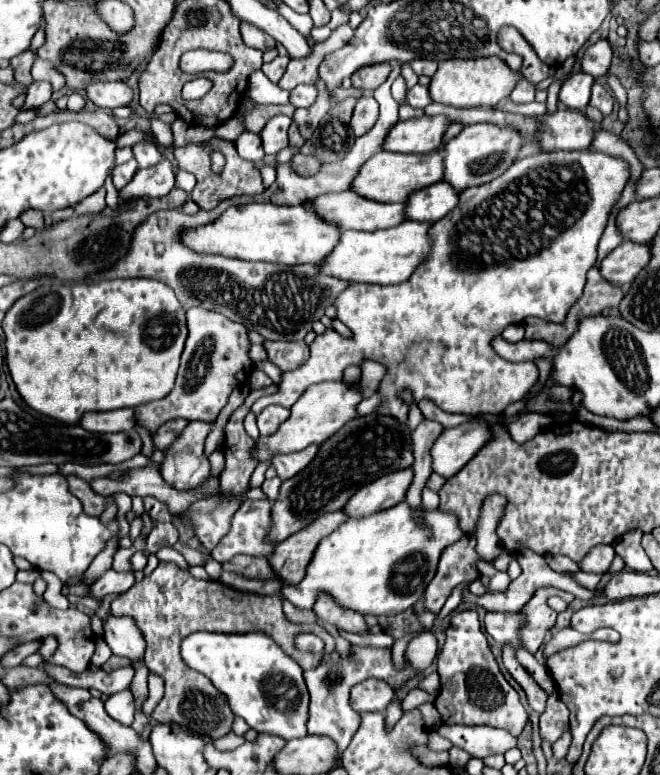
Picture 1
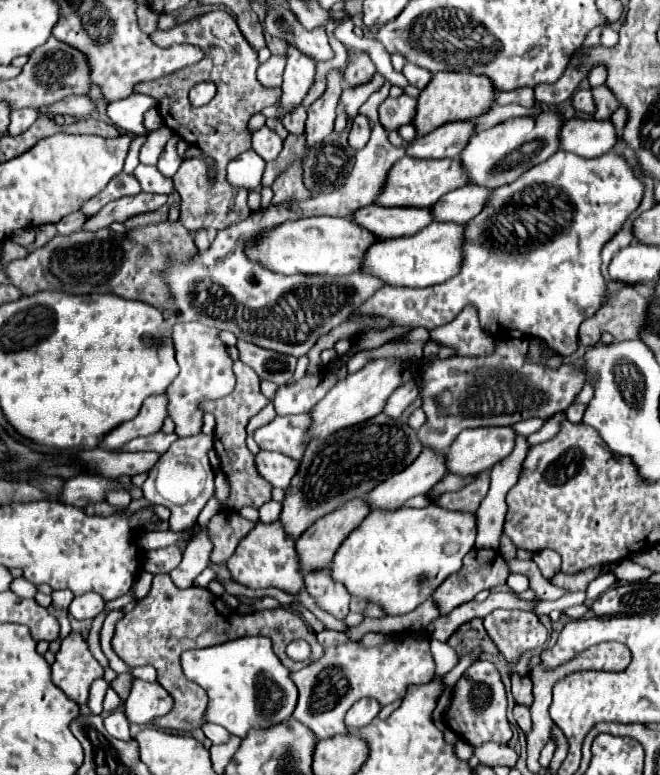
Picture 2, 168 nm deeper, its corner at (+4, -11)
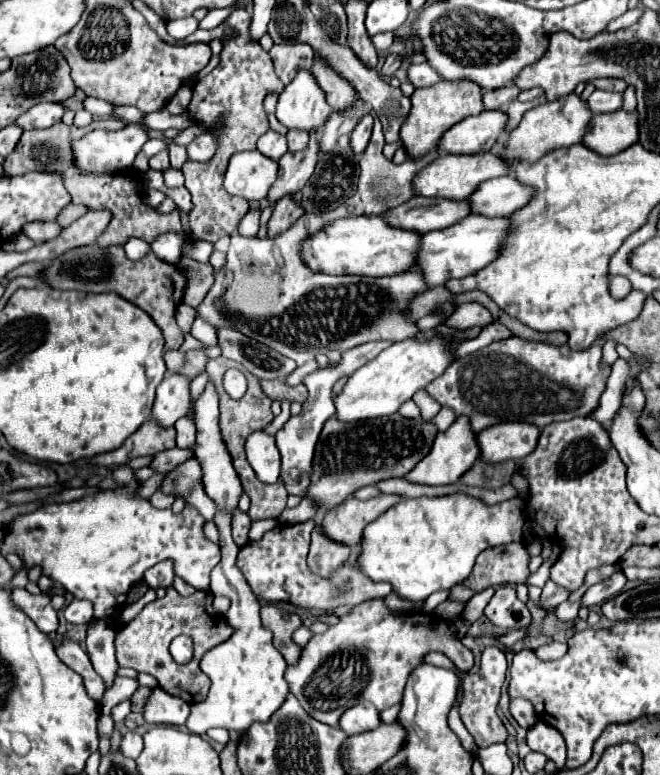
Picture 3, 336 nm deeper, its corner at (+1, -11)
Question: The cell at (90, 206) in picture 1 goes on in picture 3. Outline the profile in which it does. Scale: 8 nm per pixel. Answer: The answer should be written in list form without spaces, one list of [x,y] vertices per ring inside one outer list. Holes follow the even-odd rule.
[[[35,222],[35,224],[23,226],[23,234],[29,236],[31,240],[35,240],[35,242],[47,242],[47,240],[59,236],[59,232],[61,232],[61,226],[53,224],[53,222],[47,222],[47,224]]]

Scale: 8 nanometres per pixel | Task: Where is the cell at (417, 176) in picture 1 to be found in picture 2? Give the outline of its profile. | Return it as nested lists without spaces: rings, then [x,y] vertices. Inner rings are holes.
[[[400,158],[386,176],[382,192],[376,198],[380,206],[414,206],[414,208],[430,208],[436,200],[460,186],[466,184],[466,172],[462,170],[458,160],[444,158],[444,160],[418,160],[418,158]]]

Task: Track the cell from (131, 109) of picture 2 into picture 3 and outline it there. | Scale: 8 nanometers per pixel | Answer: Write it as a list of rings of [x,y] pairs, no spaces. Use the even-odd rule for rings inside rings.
[[[85,96],[85,98],[83,98],[83,108],[85,108],[87,112],[91,112],[93,116],[111,116],[115,106],[109,104],[109,102],[103,102],[103,100],[99,100],[99,98],[93,98],[93,96]]]

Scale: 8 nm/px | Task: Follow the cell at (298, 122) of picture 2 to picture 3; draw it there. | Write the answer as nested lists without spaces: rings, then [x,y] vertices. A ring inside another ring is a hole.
[[[289,130],[287,132],[287,144],[291,152],[305,150],[309,144],[309,132],[299,132],[299,130]]]

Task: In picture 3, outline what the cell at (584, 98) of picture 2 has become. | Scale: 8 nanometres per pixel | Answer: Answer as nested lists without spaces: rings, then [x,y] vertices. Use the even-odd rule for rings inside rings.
[[[595,90],[591,96],[589,96],[589,108],[595,112],[595,114],[601,114],[601,112],[615,112],[623,106],[623,94],[617,94],[617,92],[603,92],[603,90]]]

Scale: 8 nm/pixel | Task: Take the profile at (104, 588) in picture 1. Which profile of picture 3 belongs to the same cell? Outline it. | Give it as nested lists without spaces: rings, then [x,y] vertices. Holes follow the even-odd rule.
[[[73,600],[71,604],[67,604],[63,614],[65,620],[71,624],[87,624],[93,618],[93,608],[87,600]]]

